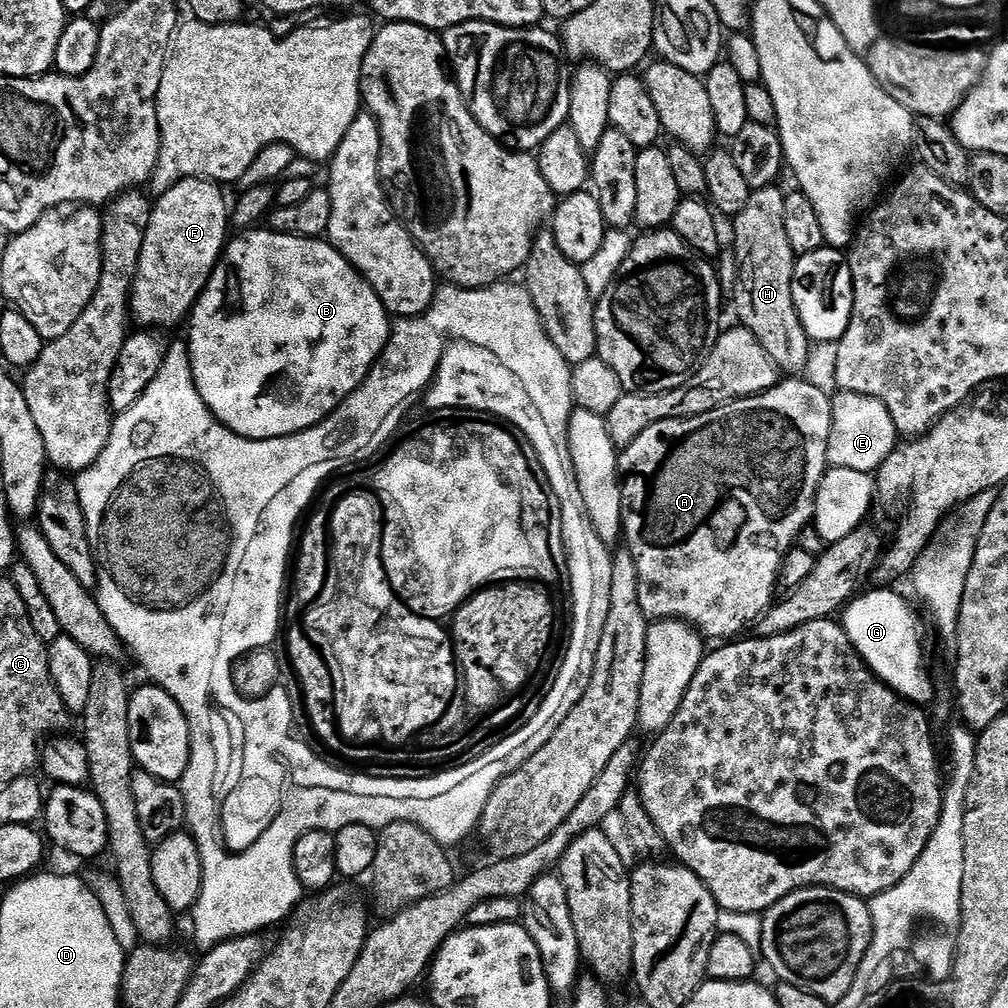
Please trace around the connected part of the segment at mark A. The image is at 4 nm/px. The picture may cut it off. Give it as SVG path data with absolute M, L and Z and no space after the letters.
M784 378L775 388L768 388L756 396L748 396L745 400L735 400L718 410L710 410L701 416L691 416L692 424L684 424L684 428L696 428L680 448L676 448L676 456L668 460L668 468L656 470L657 482L655 493L651 498L651 515L648 516L648 528L632 528L632 544L627 548L630 559L636 565L638 582L638 602L642 606L649 621L681 620L691 625L709 641L724 642L729 638L741 635L744 627L755 625L774 604L772 591L777 591L780 563L784 560L789 548L797 543L800 531L811 525L814 520L814 499L816 487L820 484L829 467L828 439L832 425L832 401L830 396L822 393L805 378Z

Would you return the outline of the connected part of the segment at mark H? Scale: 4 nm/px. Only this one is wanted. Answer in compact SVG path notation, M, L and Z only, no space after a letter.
M772 185L751 191L745 208L733 217L735 240L732 258L737 265L742 264L734 274L734 308L740 318L739 323L758 338L777 369L796 376L806 369L812 342L793 304L796 255L785 230L786 196L778 189Z

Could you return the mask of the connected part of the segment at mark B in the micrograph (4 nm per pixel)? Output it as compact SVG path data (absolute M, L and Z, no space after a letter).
M260 230L241 231L236 234L240 236L233 235L227 241L220 261L217 262L216 269L212 271L212 277L204 287L204 293L196 301L196 306L192 310L190 323L187 325L189 328L186 343L196 389L212 415L234 434L244 436L248 440L269 440L293 436L295 432L301 432L322 423L366 379L370 369L376 365L376 359L382 354L384 343L388 340L390 320L376 291L327 239L291 236L271 230L256 231Z

